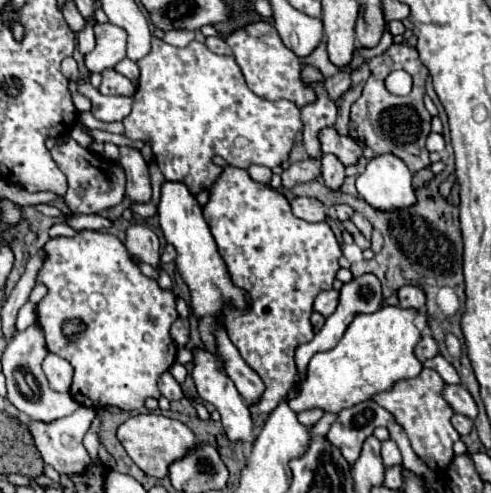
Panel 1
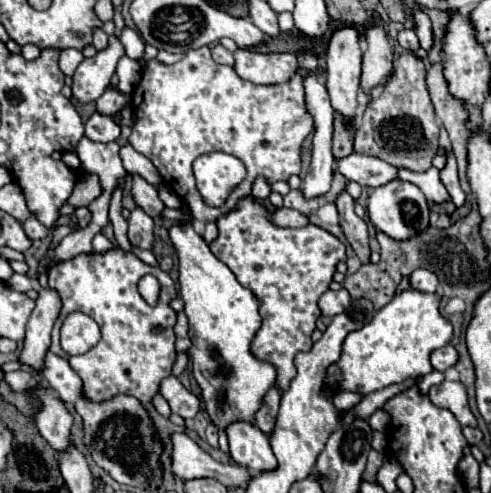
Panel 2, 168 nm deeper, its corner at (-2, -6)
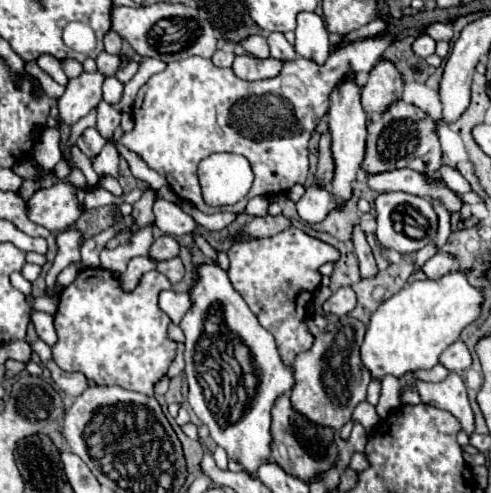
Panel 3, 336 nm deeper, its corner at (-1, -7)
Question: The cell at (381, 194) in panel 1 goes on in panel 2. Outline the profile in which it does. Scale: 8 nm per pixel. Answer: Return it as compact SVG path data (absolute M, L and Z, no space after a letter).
M393 179L391 183L383 185L383 187L375 187L369 193L367 199L367 213L371 223L383 231L385 235L393 237L393 239L409 239L411 235L423 231L429 227L429 207L427 207L427 199L423 195L423 191L419 187L415 187L413 183L401 181L401 179Z

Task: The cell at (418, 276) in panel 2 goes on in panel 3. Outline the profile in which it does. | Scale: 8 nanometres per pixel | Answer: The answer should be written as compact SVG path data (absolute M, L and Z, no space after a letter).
M436 252L422 268L422 272L428 276L428 278L440 278L444 274L448 274L450 270L454 270L454 264L456 264L456 258L448 252Z

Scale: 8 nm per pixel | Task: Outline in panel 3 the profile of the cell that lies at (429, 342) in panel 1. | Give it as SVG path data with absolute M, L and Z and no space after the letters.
M456 340L454 344L450 344L442 356L440 356L440 364L444 364L448 370L452 372L462 372L466 368L470 368L472 364L472 354L468 352L468 346L462 340Z

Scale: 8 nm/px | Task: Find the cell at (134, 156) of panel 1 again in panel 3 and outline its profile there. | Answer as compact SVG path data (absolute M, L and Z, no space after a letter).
M158 198L154 202L154 214L156 214L156 226L168 234L168 236L182 236L192 234L196 230L196 222L190 214L186 214L178 204Z

